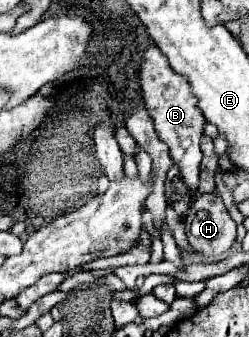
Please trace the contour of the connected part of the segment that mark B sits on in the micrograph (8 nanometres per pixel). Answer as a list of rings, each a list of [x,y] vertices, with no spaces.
[[[150,46],[144,52],[144,58],[140,62],[140,72],[138,72],[138,84],[148,108],[148,114],[154,120],[154,128],[158,138],[168,146],[170,158],[172,162],[178,166],[180,170],[180,178],[184,180],[184,184],[188,186],[192,198],[198,190],[198,174],[200,174],[200,160],[202,160],[202,152],[200,152],[200,136],[202,136],[202,128],[204,128],[204,116],[202,112],[196,110],[196,96],[190,90],[190,84],[186,82],[184,76],[176,74],[166,56],[162,56],[162,52],[156,46]]]

